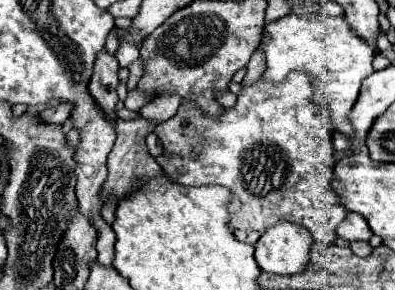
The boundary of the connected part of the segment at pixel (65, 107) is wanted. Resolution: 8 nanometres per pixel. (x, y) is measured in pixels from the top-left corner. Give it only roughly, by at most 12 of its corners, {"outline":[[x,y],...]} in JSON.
{"outline":[[62,101],[56,107],[46,107],[40,113],[44,121],[62,125],[74,109]]}

